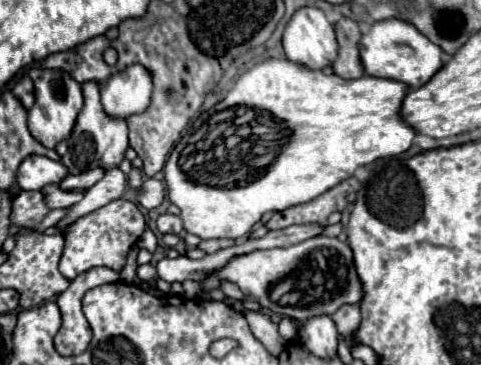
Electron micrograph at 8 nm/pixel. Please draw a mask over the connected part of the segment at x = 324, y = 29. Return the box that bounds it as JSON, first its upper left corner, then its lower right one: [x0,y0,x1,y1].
[283,8,337,70]

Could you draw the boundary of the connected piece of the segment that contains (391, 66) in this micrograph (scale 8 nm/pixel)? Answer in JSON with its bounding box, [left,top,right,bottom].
[359,18,445,90]

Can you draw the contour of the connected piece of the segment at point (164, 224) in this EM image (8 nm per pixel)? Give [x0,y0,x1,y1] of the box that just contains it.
[157,214,181,234]

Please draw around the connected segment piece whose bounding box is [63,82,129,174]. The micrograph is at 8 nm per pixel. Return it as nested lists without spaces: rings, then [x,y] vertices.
[[[87,82],[83,86],[83,110],[77,118],[77,124],[73,128],[71,138],[67,140],[69,144],[69,162],[63,162],[69,170],[69,174],[81,174],[85,170],[93,170],[97,166],[101,166],[105,172],[119,168],[121,162],[125,160],[125,150],[129,148],[129,140],[127,140],[127,122],[125,120],[113,120],[109,118],[103,108],[101,108],[101,100],[99,100],[99,84],[95,82]]]

